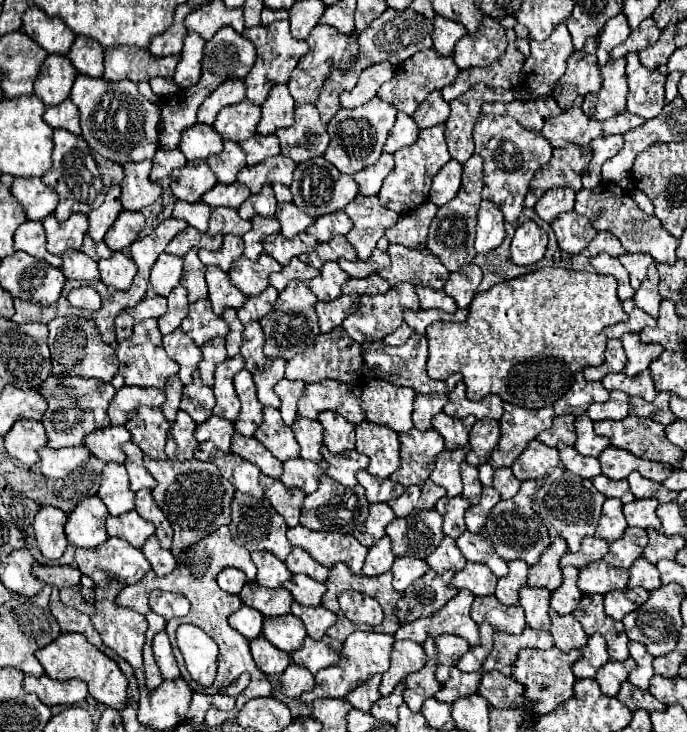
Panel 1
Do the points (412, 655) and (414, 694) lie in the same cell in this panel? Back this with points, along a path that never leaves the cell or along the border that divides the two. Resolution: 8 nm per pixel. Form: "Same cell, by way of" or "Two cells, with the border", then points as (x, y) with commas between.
Two cells, with the border (403, 682), (410, 674), (414, 674), (414, 672), (419, 672), (426, 665), (426, 653), (424, 652), (423, 645)

